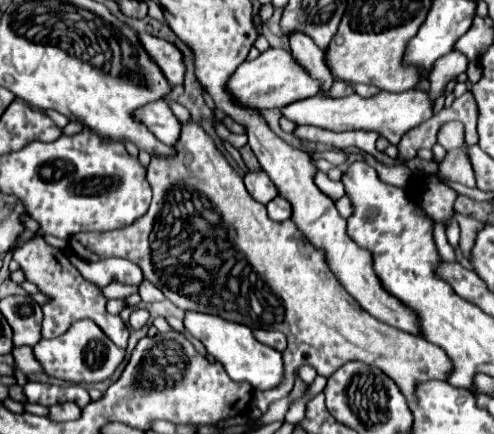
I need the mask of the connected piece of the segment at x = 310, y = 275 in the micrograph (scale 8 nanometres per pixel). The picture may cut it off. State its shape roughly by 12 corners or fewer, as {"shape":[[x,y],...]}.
{"shape":[[196,122],[136,224],[76,234],[182,310],[286,334],[284,380],[348,360],[416,386],[442,348],[368,314]]}

